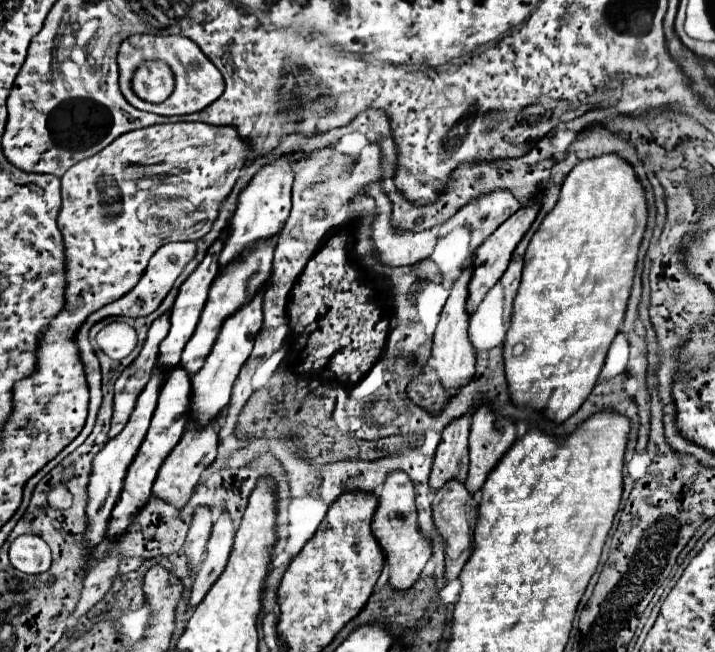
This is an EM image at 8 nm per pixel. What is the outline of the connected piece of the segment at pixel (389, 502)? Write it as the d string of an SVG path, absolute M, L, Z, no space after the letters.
M390 471L386 481L376 489L378 509L372 521L372 533L384 549L390 565L390 585L394 589L408 589L420 577L426 561L432 555L432 541L418 527L418 511L414 507L414 483L404 471Z

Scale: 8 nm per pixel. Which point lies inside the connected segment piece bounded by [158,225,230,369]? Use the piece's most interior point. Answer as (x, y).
(192, 295)

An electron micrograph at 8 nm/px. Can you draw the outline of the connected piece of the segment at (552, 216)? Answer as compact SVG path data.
M618 153L582 159L568 173L556 207L544 217L526 249L522 283L514 299L512 327L504 343L506 379L516 405L530 405L544 411L548 419L562 423L586 401L598 381L608 347L624 321L646 221L646 189L634 167Z

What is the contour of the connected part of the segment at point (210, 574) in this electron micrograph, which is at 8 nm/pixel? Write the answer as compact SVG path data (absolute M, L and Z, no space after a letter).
M222 509L214 521L214 529L206 549L206 559L200 565L198 575L194 579L188 605L198 605L208 593L208 589L214 585L214 581L222 575L232 551L234 533L236 533L236 521L230 517L226 509Z

